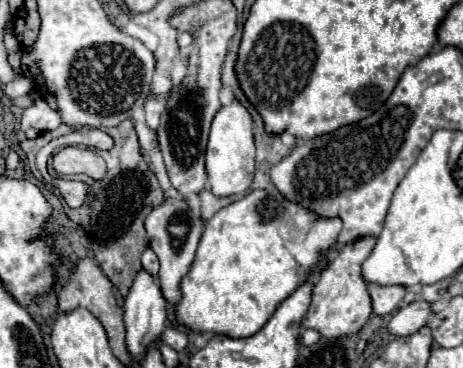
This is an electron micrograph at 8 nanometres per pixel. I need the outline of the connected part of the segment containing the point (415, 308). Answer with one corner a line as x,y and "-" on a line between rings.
428,302
406,304
392,314
392,320
388,322
388,332
394,336
410,336
426,324
428,314
430,314

